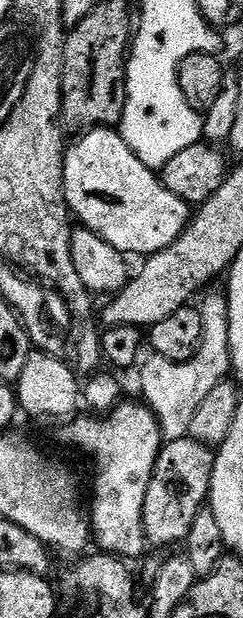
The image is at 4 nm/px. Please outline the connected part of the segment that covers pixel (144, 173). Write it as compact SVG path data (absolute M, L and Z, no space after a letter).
M97 127L80 135L63 157L63 197L68 212L128 257L148 257L173 245L188 226L188 203L163 187L156 172L131 152L118 130Z

